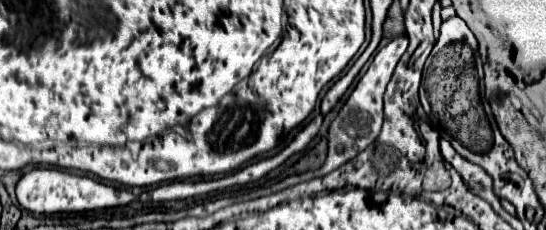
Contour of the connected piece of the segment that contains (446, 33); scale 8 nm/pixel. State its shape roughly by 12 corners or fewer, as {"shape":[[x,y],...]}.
{"shape":[[460,16],[442,22],[440,38],[430,54],[454,42],[470,46],[472,54],[478,50],[478,40]]}

